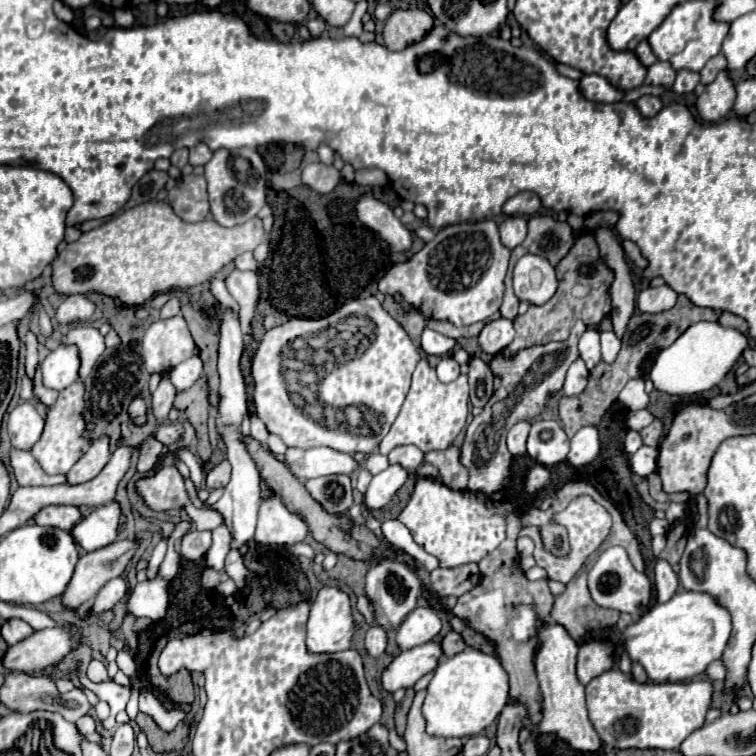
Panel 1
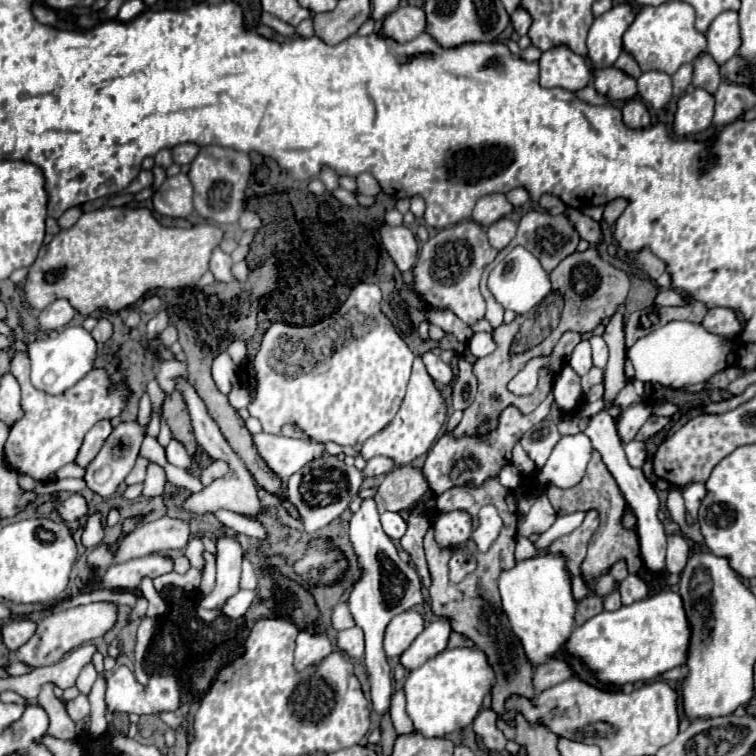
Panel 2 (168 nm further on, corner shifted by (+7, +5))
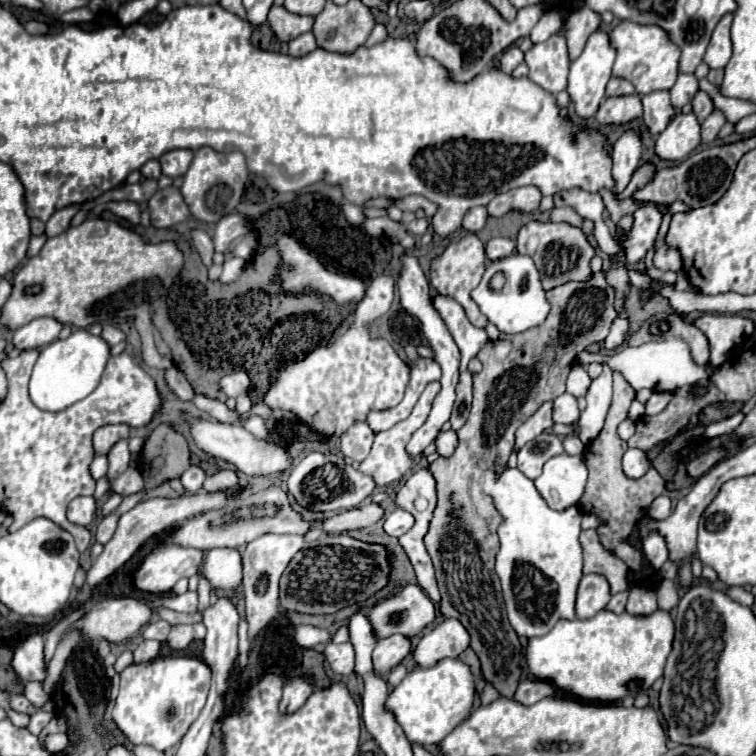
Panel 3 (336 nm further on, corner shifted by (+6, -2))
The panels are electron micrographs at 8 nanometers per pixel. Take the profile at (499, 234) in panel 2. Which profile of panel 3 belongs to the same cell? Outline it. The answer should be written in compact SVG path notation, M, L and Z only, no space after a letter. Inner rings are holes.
M494 237L486 243L486 257L490 261L498 261L504 259L508 255L512 255L516 251L516 243L508 237Z

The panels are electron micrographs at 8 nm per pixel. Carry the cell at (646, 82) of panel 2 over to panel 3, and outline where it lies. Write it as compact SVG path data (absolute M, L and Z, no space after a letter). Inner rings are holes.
M654 91L650 95L644 95L642 105L644 105L644 123L650 135L660 135L674 117L674 107L670 105L670 93Z

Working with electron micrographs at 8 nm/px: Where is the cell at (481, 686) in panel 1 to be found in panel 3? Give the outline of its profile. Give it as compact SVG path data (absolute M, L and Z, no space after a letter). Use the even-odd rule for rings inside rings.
M440 659L432 667L414 667L402 683L390 691L384 707L394 715L410 743L436 745L470 715L474 693L476 687L470 667L460 659Z

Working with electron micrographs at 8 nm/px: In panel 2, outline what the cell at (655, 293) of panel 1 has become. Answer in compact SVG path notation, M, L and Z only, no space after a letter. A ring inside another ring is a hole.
M665 288L665 290L659 290L659 294L655 296L655 304L657 306L677 306L677 304L683 304L683 294L675 292L673 288Z

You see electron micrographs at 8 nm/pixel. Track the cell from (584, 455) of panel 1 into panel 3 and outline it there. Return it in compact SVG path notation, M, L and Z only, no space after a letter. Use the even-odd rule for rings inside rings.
M562 453L544 465L544 471L534 481L534 485L552 509L562 511L566 507L578 505L584 493L586 477L588 469L584 465L584 457L570 457Z

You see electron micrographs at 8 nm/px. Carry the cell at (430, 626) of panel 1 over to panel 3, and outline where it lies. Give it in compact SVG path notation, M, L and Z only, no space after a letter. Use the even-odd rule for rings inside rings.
M392 635L388 639L380 639L372 651L372 665L378 675L390 673L406 655L410 653L410 639L402 635Z

